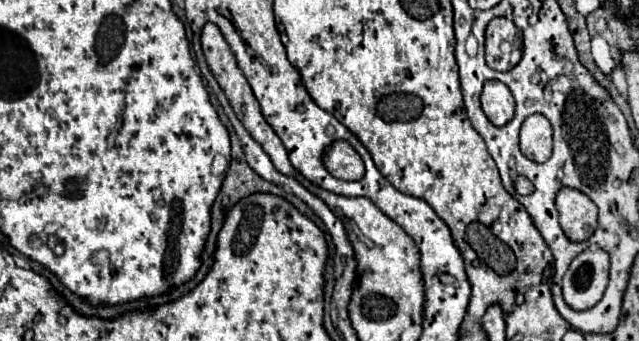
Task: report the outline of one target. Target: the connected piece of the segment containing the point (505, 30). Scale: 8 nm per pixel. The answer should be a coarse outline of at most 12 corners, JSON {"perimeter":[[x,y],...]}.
{"perimeter":[[509,18],[485,30],[485,58],[511,70],[523,54],[521,30]]}

